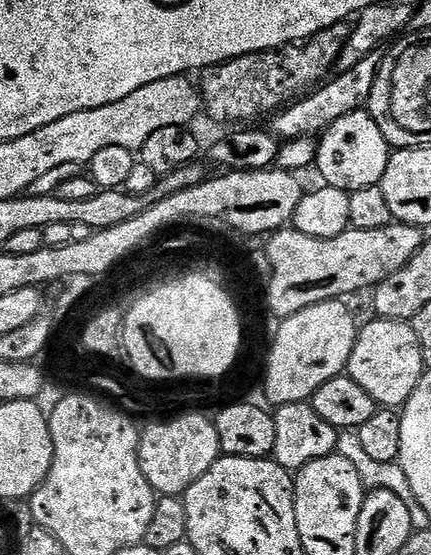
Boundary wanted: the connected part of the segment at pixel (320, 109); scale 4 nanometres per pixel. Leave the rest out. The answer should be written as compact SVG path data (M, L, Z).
M375 50L352 69L340 72L338 74L340 77L332 76L314 91L300 96L294 103L288 104L270 118L272 119L270 132L284 142L295 141L298 137L315 137L322 134L334 121L341 119L341 115L349 115L354 109L363 109L367 100L371 98L373 83L376 82L384 56L382 50Z

